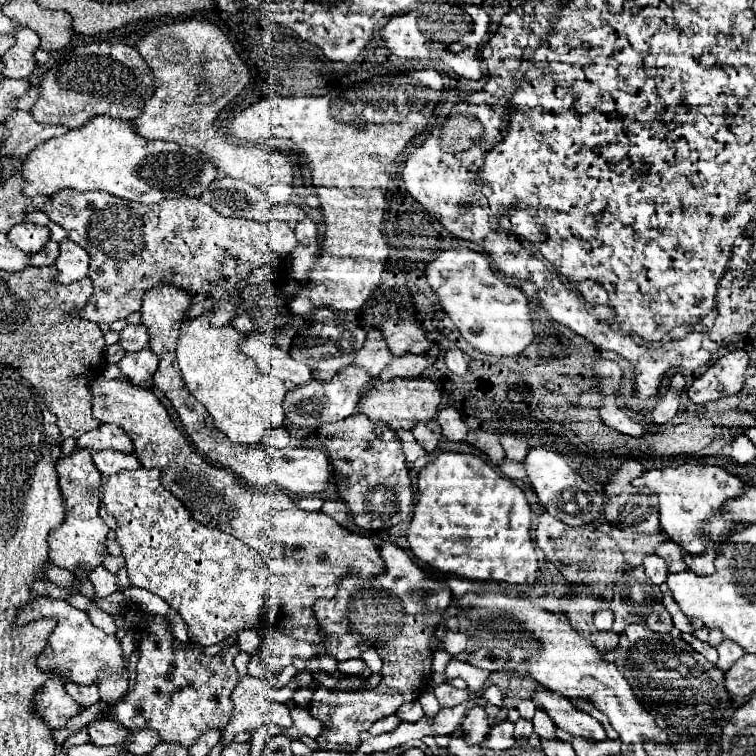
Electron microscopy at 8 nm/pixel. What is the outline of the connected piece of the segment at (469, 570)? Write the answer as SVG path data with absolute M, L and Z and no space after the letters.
M441 453L417 475L417 501L413 505L407 541L413 555L429 567L471 581L497 581L533 585L537 581L537 555L531 539L531 507L525 493L501 477L481 457L471 453Z

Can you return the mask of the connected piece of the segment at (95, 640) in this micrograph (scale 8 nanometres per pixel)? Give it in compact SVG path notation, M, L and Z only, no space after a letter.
M37 597L19 609L19 613L15 617L15 625L33 623L35 619L43 619L43 617L55 619L57 625L55 625L53 633L49 635L45 651L41 651L41 655L37 657L37 667L41 671L59 675L59 677L63 677L63 681L73 681L79 685L91 685L91 683L95 683L101 669L111 669L115 673L121 673L125 669L127 659L123 657L123 649L119 645L119 639L97 629L89 621L85 611L75 609L67 601Z

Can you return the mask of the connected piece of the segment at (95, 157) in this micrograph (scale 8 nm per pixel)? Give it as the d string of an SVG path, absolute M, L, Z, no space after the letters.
M101 115L33 149L23 161L21 177L27 197L49 197L65 187L73 187L77 191L107 191L139 203L161 203L173 197L201 195L219 173L207 157L191 147L143 139L129 127L129 121Z

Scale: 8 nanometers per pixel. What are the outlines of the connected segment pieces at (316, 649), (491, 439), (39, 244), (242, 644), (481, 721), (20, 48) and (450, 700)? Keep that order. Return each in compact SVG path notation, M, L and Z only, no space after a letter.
M273 629L265 637L265 647L259 653L259 661L265 671L265 677L269 677L269 675L281 673L287 667L287 663L293 663L293 659L307 661L307 659L321 657L323 653L325 651L321 649L321 645L297 641L293 637L283 635L281 631Z
M479 429L469 431L465 443L473 445L473 447L477 447L481 453L485 453L485 455L491 459L493 465L499 465L499 461L505 457L503 447L501 447L501 443L499 443L499 437L493 435L493 433L485 433L485 431L479 431Z
M31 223L15 225L13 229L9 229L7 235L9 235L9 241L13 241L13 245L17 245L25 253L37 253L49 241L49 229L41 225L31 225Z
M243 629L239 635L237 635L237 645L241 651L247 651L247 653L255 653L257 645L259 645L259 637L257 637L257 631L255 629Z
M475 705L475 707L467 713L465 721L461 723L461 733L467 737L469 745L475 745L477 741L481 741L481 739L487 735L487 731L489 731L489 723L487 723L485 709L479 707L479 705Z
M21 29L15 35L15 45L5 51L5 57L1 57L1 63L5 65L3 73L5 77L15 77L15 79L27 79L33 69L35 69L35 59L33 53L39 47L39 37L31 29Z
M443 683L435 687L435 697L441 703L441 707L455 707L463 701L467 701L467 689L455 689L449 683Z

